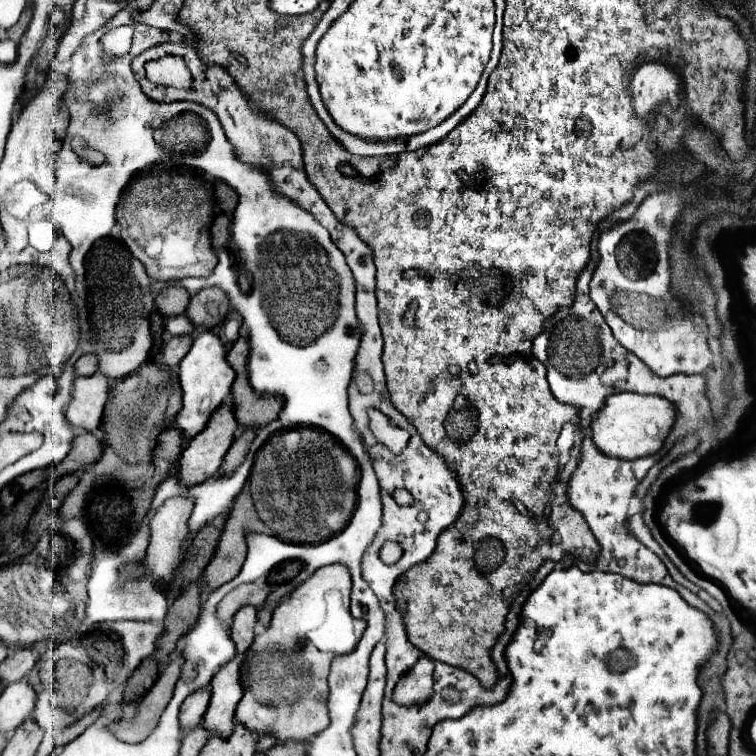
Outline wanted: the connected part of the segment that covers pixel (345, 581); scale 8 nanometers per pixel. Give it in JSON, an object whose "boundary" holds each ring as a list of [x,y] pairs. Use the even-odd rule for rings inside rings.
{"boundary":[[[327,565],[317,569],[309,579],[295,587],[295,591],[283,599],[271,617],[271,625],[267,633],[257,635],[255,639],[263,639],[261,647],[257,643],[245,653],[247,659],[241,667],[241,685],[243,697],[235,707],[235,721],[245,729],[255,731],[259,735],[271,735],[279,743],[287,741],[311,741],[319,731],[323,731],[329,723],[327,715],[327,675],[329,665],[335,655],[351,653],[359,641],[359,633],[355,631],[355,617],[349,611],[349,593],[351,593],[351,577],[347,567],[343,565]]]}

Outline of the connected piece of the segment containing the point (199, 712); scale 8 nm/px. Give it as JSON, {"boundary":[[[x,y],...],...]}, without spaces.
{"boundary":[[[199,689],[183,701],[181,713],[179,713],[179,725],[183,733],[187,733],[189,729],[201,723],[207,705],[209,705],[209,689]]]}

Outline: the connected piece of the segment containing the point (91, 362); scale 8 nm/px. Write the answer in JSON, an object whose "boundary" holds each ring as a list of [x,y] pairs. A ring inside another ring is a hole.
{"boundary":[[[83,355],[75,363],[77,375],[93,375],[97,371],[97,357],[95,355]]]}

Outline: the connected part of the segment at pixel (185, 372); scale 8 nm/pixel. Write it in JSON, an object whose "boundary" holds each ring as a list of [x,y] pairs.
{"boundary":[[[203,331],[195,337],[191,351],[179,363],[179,383],[183,389],[183,407],[175,415],[175,427],[181,429],[185,439],[195,437],[207,425],[213,409],[217,409],[231,391],[235,371],[225,361],[225,347],[211,331]]]}

